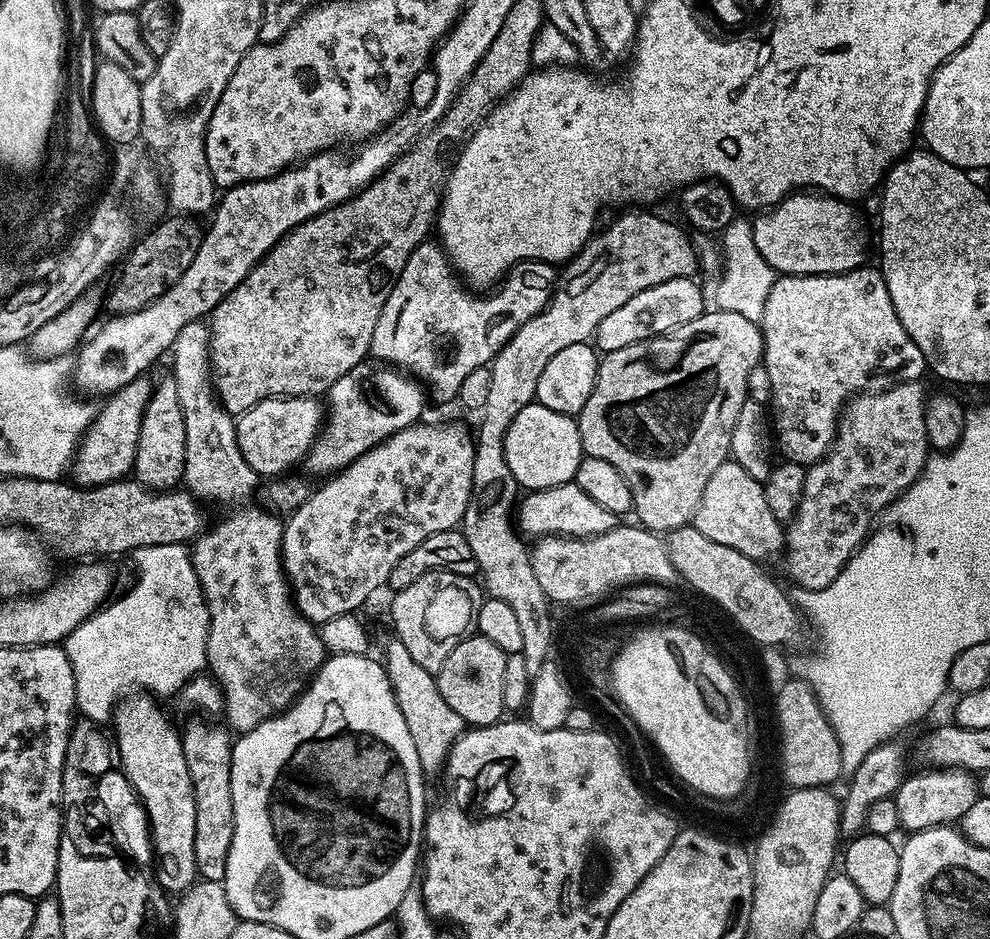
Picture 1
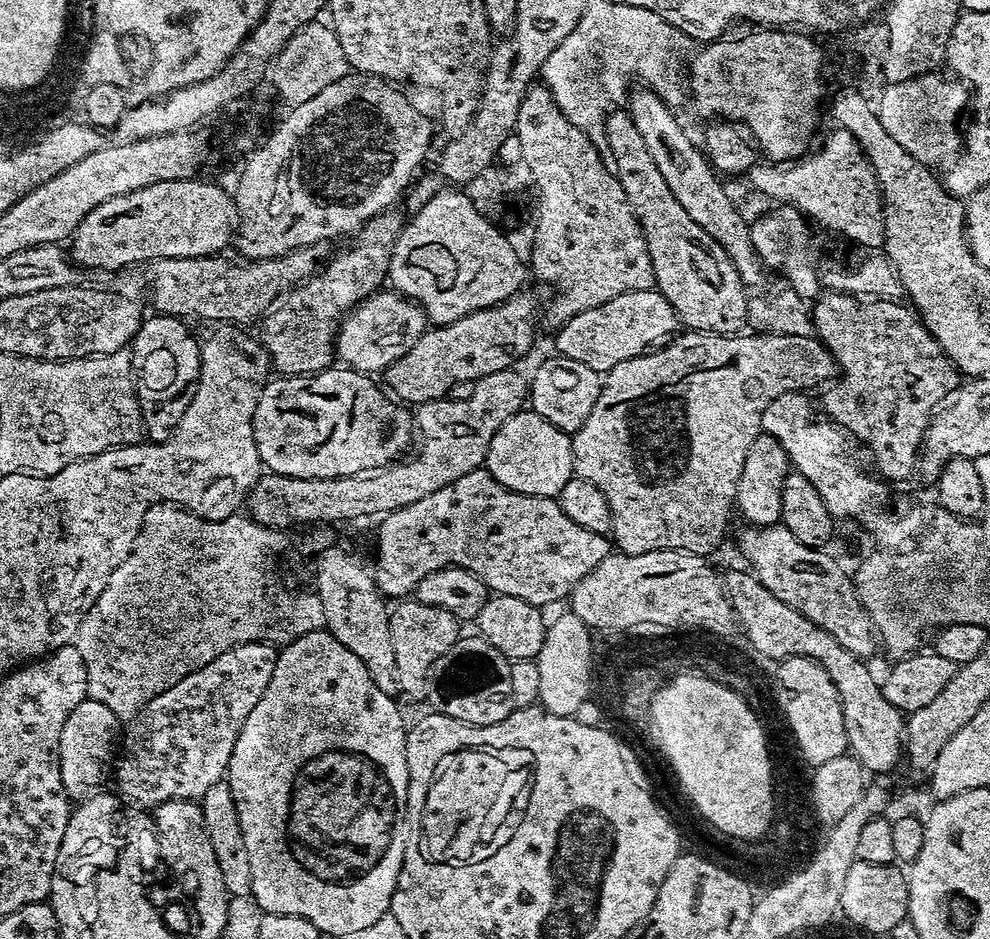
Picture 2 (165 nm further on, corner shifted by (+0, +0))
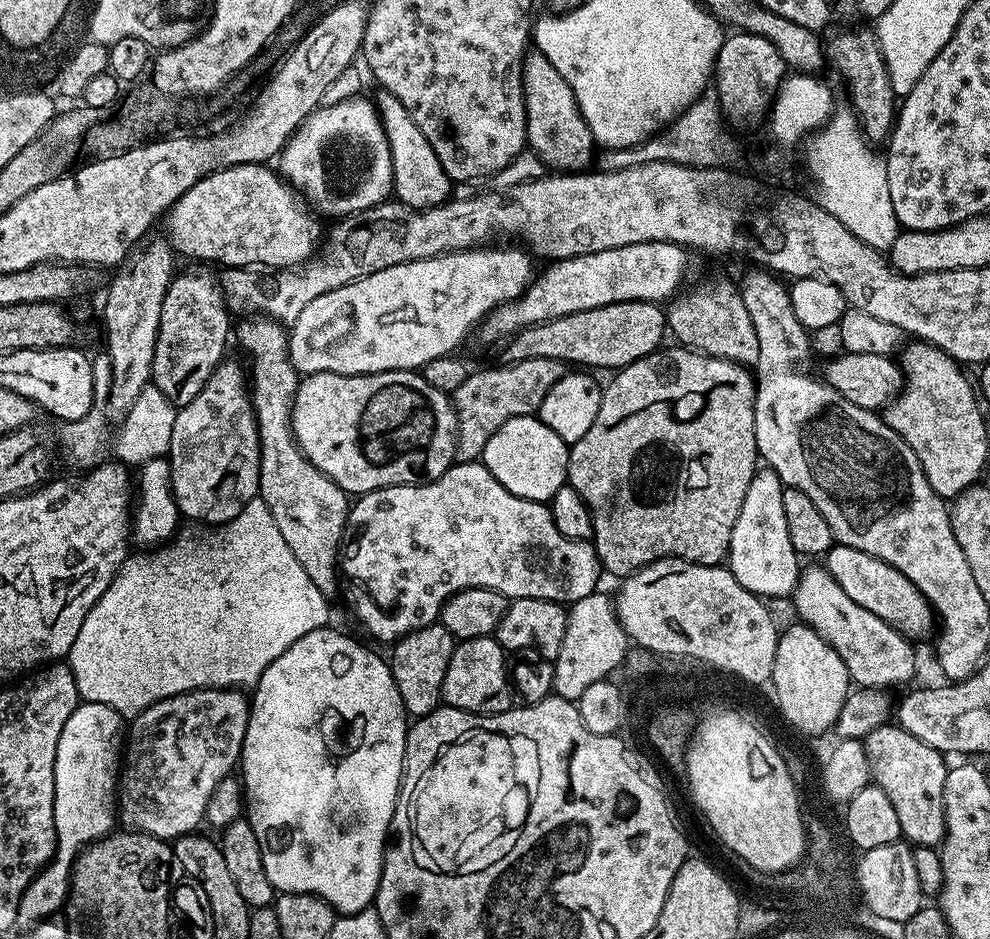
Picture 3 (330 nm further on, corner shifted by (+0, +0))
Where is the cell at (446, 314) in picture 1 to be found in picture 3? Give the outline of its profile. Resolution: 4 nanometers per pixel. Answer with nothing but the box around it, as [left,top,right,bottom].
[374,90,454,208]

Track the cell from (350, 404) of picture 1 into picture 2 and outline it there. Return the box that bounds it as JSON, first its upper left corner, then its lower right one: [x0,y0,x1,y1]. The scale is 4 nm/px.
[386,294,538,406]

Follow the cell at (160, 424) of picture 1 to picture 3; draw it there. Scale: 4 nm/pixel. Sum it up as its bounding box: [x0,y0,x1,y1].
[151,272,230,406]

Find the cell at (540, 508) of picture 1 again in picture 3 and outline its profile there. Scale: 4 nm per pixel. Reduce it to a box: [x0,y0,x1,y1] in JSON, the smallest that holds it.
[338,462,602,645]

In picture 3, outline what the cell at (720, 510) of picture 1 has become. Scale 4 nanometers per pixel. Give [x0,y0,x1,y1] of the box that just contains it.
[790,567,916,689]

